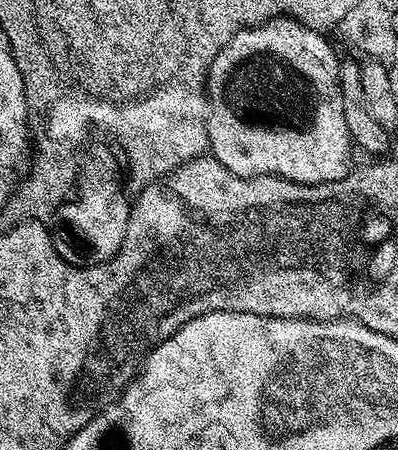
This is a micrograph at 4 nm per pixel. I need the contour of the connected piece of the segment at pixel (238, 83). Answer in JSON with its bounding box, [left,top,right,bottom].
[206,17,354,183]

